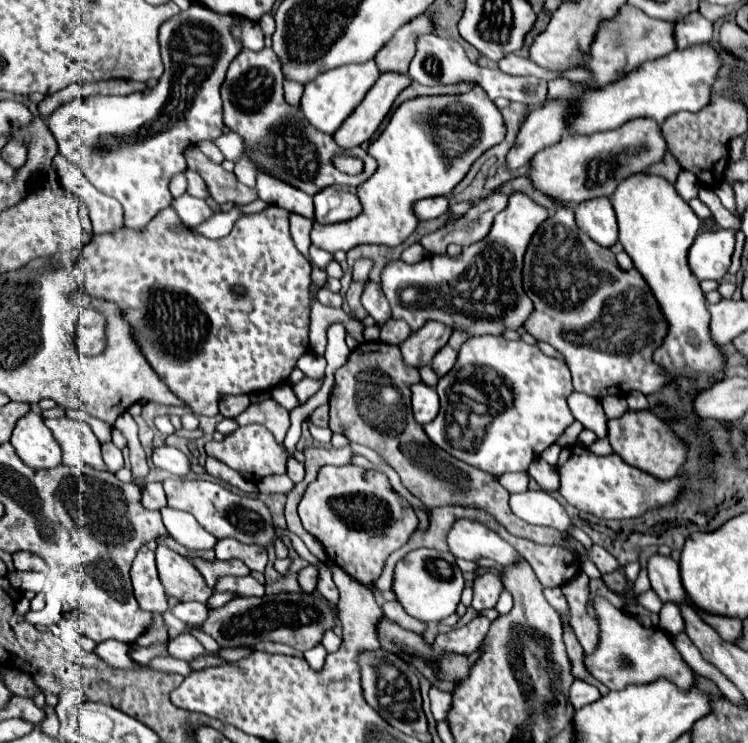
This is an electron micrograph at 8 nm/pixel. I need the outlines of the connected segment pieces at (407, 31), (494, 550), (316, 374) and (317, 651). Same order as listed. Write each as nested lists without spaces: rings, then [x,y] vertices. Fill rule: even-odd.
[[[421,14],[415,20],[401,26],[395,36],[377,52],[375,62],[381,72],[407,72],[411,56],[415,56],[415,40],[425,36],[427,32],[435,32],[435,26],[429,16]]]
[[[459,518],[447,532],[447,546],[455,558],[465,560],[481,560],[487,558],[501,566],[511,566],[519,562],[519,552],[511,548],[497,532],[489,530],[485,524],[477,520]]]
[[[307,352],[305,356],[299,358],[297,368],[307,376],[307,378],[317,378],[323,380],[325,378],[325,358],[315,354],[315,352]]]
[[[321,644],[305,652],[305,660],[307,660],[307,662],[309,662],[309,664],[315,668],[315,670],[319,670],[319,668],[323,666],[323,662],[325,662],[325,656],[327,656],[327,652],[325,652],[325,648],[323,648]]]

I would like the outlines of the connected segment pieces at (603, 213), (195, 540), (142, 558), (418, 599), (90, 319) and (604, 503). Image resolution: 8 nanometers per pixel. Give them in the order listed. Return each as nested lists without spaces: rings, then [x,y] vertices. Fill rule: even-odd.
[[[595,198],[575,208],[577,226],[599,246],[611,248],[617,242],[615,210],[607,198]]]
[[[163,506],[159,512],[161,512],[161,518],[163,518],[167,532],[177,542],[181,542],[185,548],[201,550],[201,548],[213,548],[215,546],[217,538],[207,534],[205,528],[201,528],[199,522],[191,514],[181,512],[181,510],[173,510],[169,506]]]
[[[143,546],[131,566],[131,582],[135,590],[135,598],[139,606],[147,612],[165,612],[169,608],[167,596],[157,576],[155,568],[155,554]]]
[[[419,548],[409,552],[403,560],[397,562],[395,572],[393,572],[393,592],[397,596],[397,602],[403,606],[403,610],[421,622],[441,622],[449,614],[457,610],[457,604],[461,600],[463,592],[463,574],[455,564],[455,558],[449,552],[439,552],[439,550],[427,550]],[[441,562],[447,562],[449,566],[449,578],[439,580],[431,572],[437,570]]]
[[[85,310],[77,322],[77,338],[85,356],[97,356],[105,350],[107,320],[99,310]]]
[[[581,444],[567,446],[559,454],[557,462],[559,472],[559,492],[561,496],[581,512],[589,512],[597,518],[619,520],[619,518],[637,518],[651,508],[659,508],[673,502],[681,490],[681,478],[660,481],[637,468],[629,468],[619,460],[619,456],[597,456],[591,454]],[[657,494],[657,496],[655,496]]]

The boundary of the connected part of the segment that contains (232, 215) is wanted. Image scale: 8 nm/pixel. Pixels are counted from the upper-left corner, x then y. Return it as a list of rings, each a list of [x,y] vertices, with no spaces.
[[[233,208],[233,210],[229,210],[229,212],[217,212],[217,214],[213,214],[209,220],[205,220],[203,224],[195,226],[193,230],[199,232],[201,236],[207,236],[207,238],[211,238],[211,240],[217,240],[217,238],[227,236],[227,234],[231,232],[231,226],[233,226],[241,216],[243,216],[243,214],[241,214],[237,208]]]

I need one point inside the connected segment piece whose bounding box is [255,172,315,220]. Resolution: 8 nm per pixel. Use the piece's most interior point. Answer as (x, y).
(269, 189)

